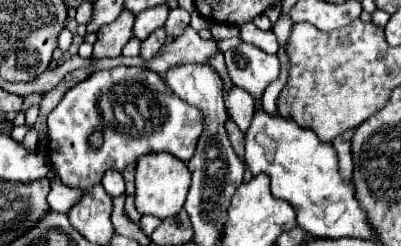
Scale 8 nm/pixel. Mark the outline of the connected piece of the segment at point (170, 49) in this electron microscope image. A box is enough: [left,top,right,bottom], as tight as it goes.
[147,26,219,74]

